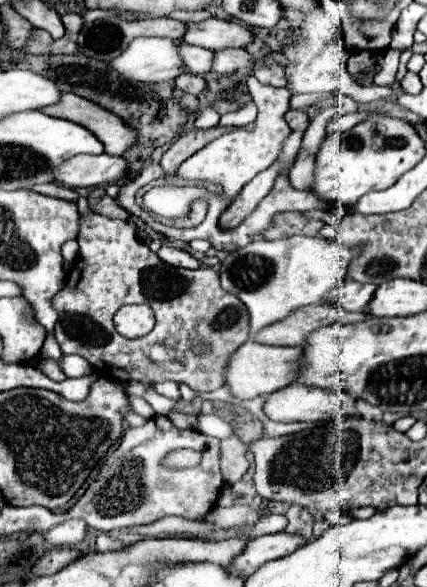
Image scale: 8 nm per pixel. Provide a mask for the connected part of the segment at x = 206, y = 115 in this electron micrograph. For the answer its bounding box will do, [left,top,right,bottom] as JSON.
[195,107,221,129]

